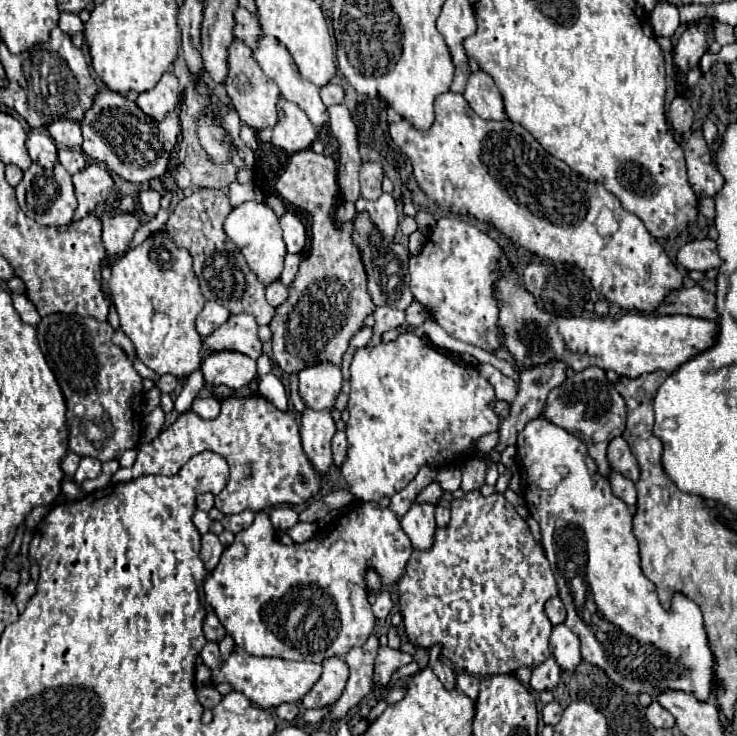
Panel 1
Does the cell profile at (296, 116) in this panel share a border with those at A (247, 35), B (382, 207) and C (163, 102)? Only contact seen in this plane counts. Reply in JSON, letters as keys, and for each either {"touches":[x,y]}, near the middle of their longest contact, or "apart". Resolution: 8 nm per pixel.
{"A":"apart","B":"apart","C":"apart"}

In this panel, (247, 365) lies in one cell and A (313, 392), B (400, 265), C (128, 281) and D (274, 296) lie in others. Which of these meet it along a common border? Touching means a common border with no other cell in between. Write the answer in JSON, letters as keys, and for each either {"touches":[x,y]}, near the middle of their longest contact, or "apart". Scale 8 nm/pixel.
{"A":"apart","B":"apart","C":{"touches":[201,361]},"D":"apart"}

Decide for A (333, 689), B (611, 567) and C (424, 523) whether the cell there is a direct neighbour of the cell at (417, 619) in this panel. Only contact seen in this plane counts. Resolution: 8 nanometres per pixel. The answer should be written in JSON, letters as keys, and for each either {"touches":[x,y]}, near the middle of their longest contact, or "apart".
{"A":"apart","B":{"touches":[551,570]},"C":{"touches":[431,545]}}

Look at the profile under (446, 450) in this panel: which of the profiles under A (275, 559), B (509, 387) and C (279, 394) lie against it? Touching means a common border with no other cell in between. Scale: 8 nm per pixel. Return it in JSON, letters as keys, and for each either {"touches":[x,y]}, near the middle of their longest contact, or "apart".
{"A":{"touches":[366,501]},"B":{"touches":[488,381]},"C":"apart"}

